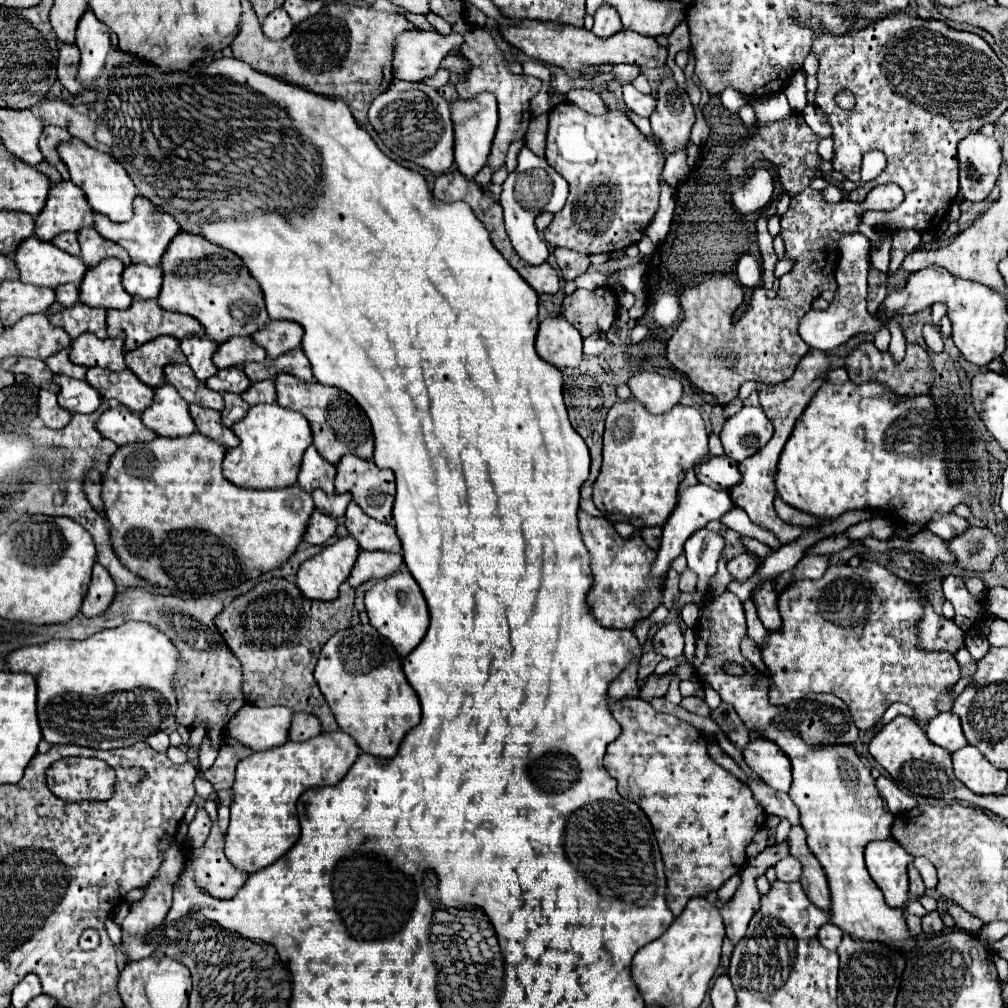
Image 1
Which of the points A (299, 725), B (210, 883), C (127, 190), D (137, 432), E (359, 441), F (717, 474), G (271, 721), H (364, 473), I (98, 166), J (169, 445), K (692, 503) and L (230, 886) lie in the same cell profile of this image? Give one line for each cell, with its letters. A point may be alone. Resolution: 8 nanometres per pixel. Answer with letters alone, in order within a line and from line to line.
A
B L
C I
D
E
F
G
H
J
K

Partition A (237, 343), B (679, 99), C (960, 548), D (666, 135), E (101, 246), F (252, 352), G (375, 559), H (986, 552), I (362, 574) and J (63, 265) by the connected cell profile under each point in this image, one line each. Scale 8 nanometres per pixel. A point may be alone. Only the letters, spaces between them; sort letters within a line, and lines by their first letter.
A F
B D
C H
E
G I
J

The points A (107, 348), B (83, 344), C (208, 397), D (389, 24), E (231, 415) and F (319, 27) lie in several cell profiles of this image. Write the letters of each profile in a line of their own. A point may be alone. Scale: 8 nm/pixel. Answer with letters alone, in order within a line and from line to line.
A B
C
D F
E

